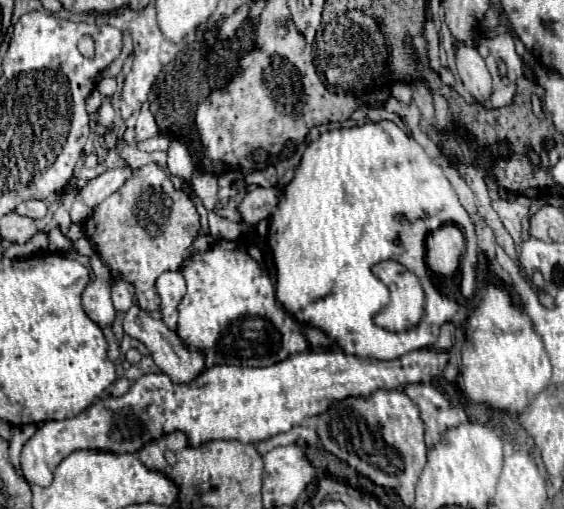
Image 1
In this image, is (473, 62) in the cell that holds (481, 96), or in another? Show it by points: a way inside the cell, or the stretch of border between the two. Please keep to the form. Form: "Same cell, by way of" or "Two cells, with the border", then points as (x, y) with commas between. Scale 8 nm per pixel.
Same cell, by way of (483, 93)

